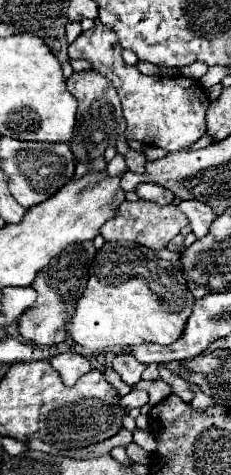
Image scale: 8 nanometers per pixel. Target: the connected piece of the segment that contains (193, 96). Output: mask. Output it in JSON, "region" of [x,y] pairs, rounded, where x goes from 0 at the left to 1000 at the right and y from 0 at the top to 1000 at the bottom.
{"region":[[[424,51],[381,67],[355,67],[329,88],[294,97],[303,126],[381,126],[398,147],[468,164],[468,173],[502,185],[528,232],[545,248],[545,295],[597,295],[632,307],[693,307],[719,320],[762,320],[814,312],[892,278],[892,232],[900,232],[900,198],[857,168],[805,160],[632,160],[589,139],[554,139],[528,122],[528,97],[511,72],[459,55]]]}

